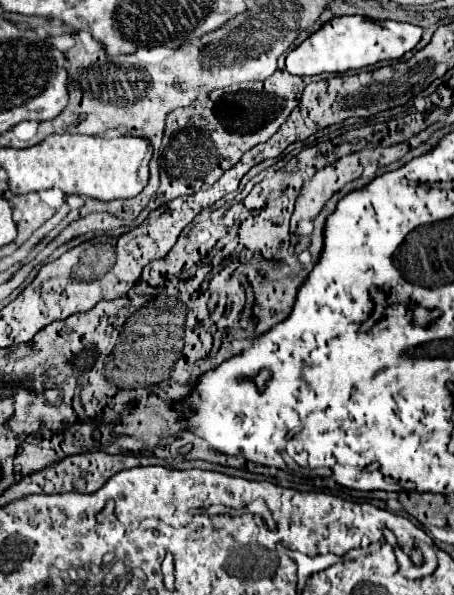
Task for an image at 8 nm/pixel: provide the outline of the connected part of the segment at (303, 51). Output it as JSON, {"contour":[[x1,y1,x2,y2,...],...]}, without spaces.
{"contour":[[338,16,328,20,320,30,312,32,298,48,286,56,286,68,290,74,312,76,322,72,346,72,372,66,382,60,398,60,410,52,422,38,422,28,408,22,394,20,370,20,364,16]]}

